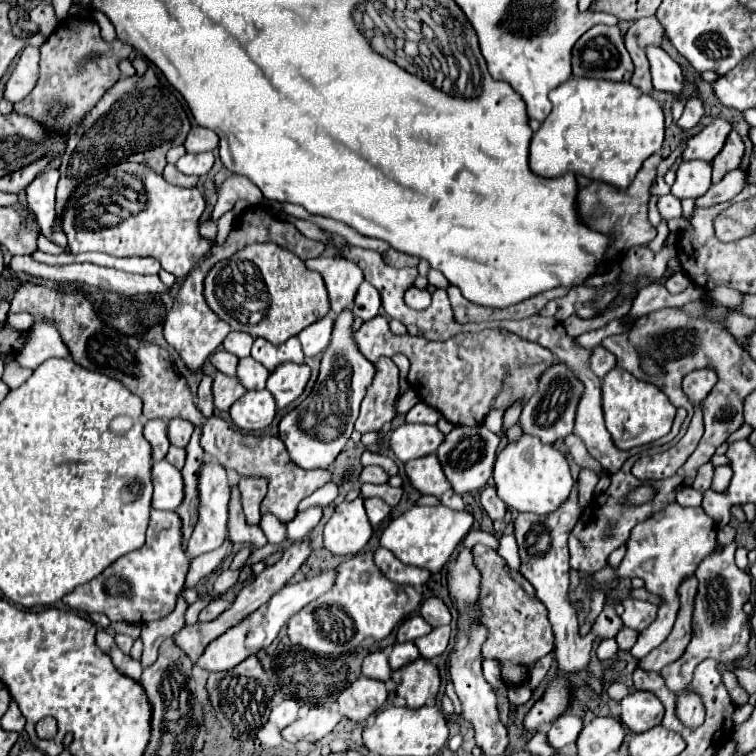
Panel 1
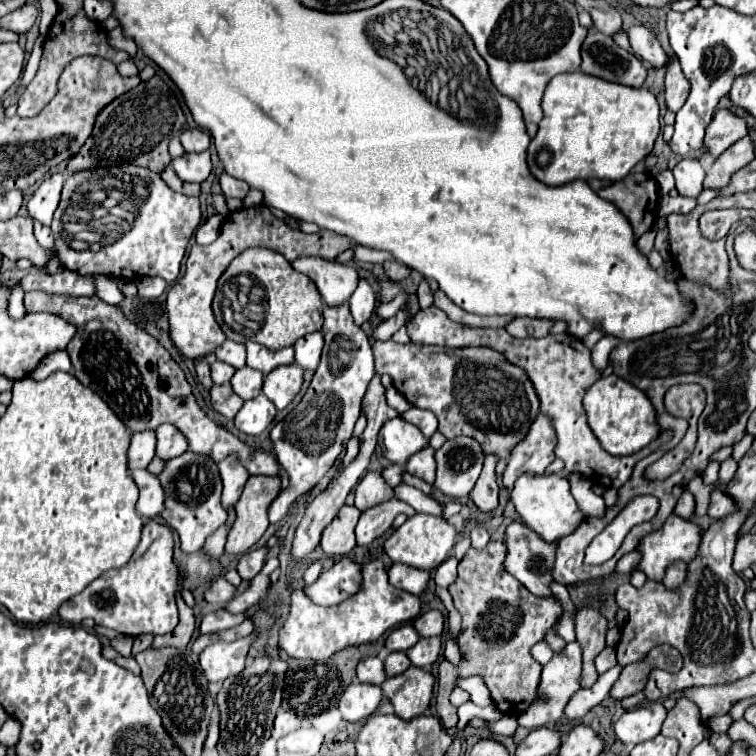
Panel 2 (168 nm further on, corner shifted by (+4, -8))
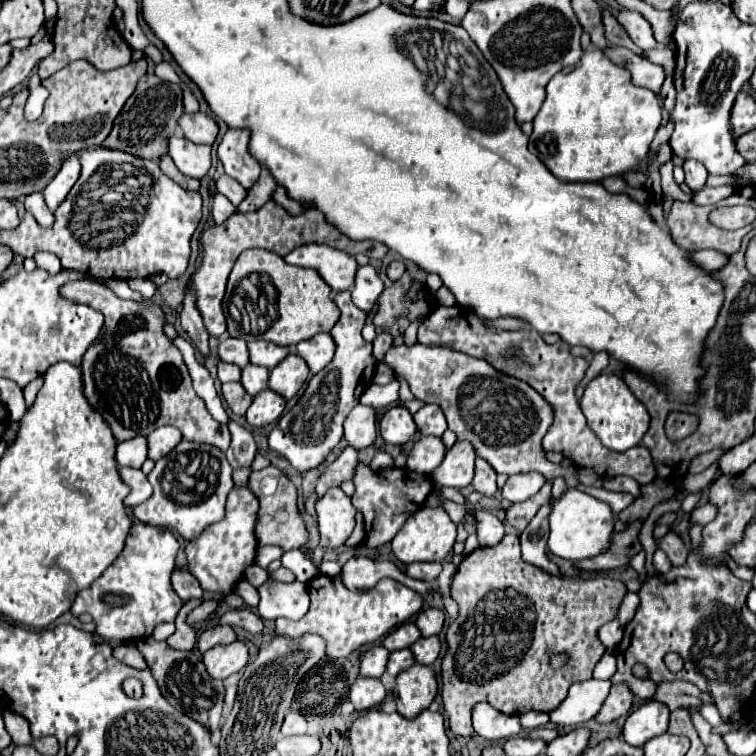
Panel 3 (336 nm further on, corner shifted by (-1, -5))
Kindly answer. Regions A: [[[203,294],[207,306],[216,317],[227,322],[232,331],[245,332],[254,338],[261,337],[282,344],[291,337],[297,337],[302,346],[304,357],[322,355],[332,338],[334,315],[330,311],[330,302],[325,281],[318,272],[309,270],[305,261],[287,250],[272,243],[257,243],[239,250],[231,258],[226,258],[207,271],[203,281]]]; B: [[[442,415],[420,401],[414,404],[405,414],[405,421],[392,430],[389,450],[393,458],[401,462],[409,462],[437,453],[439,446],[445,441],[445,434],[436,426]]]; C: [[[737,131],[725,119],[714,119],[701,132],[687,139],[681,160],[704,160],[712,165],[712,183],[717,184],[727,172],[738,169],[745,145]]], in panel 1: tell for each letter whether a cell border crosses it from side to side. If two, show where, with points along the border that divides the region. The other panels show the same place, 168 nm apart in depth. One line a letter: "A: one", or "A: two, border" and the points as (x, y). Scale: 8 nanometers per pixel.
A: two, border (330, 312), (307, 325), (297, 336)
B: two, border (404, 422), (420, 423), (435, 425)
C: two, border (731, 130), (724, 139), (722, 148), (709, 162)

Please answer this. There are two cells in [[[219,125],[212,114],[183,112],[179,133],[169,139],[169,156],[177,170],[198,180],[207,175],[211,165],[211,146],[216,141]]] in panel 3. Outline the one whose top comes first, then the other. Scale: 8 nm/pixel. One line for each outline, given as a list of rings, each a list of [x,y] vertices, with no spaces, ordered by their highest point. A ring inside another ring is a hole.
[[[199,110],[193,114],[183,112],[179,121],[180,135],[196,144],[212,146],[219,133],[218,129],[219,125],[214,116]]]
[[[180,134],[169,139],[169,156],[177,170],[188,177],[200,180],[207,175],[211,165],[210,152],[211,146],[192,143]]]

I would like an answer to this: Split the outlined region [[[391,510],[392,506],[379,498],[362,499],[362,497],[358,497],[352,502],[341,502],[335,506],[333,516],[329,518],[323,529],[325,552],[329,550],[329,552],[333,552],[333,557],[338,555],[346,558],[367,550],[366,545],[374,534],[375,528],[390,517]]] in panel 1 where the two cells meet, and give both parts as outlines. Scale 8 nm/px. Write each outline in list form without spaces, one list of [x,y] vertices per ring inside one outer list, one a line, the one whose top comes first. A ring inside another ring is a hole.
[[[356,498],[352,502],[341,502],[335,506],[333,516],[323,529],[324,550],[344,558],[366,549],[375,528],[369,522],[364,508],[364,499]]]
[[[379,498],[364,499],[364,508],[372,527],[376,528],[381,522],[387,520],[392,512],[392,506]]]

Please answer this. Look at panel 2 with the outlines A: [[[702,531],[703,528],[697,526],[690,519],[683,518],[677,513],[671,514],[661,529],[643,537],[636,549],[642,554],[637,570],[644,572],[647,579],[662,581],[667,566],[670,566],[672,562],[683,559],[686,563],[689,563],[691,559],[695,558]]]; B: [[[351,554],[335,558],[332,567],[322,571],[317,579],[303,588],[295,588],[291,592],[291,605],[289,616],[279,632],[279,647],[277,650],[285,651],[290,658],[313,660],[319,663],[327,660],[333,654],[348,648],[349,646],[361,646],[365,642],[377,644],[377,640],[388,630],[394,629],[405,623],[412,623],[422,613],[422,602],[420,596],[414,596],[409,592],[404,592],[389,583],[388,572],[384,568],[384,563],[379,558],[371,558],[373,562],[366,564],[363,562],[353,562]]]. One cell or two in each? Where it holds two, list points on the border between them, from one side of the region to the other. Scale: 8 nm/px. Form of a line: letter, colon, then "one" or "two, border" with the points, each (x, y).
A: one
B: two, border (362, 564), (361, 587), (356, 593), (338, 603), (319, 604), (304, 592)

